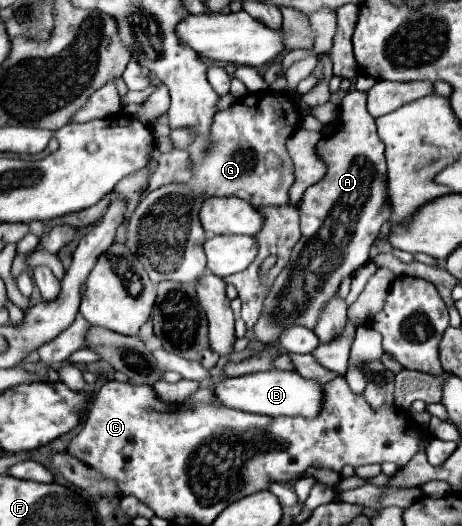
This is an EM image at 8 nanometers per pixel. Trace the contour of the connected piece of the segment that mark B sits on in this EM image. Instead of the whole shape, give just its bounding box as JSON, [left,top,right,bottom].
[215,370,323,418]

